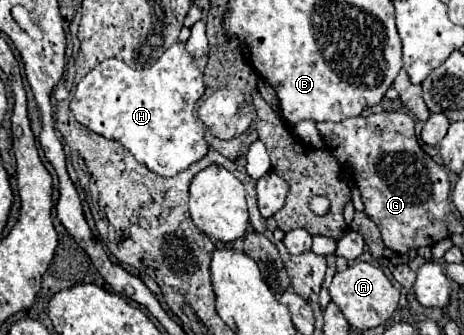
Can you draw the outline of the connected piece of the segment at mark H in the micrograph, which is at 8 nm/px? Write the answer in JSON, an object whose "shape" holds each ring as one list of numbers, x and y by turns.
{"shape":[[176,42,150,68,134,70,116,58,100,62,80,80,70,110,82,126,114,138,152,172,176,176,208,154,204,126,196,118,196,102,205,90,194,58,182,42]]}

